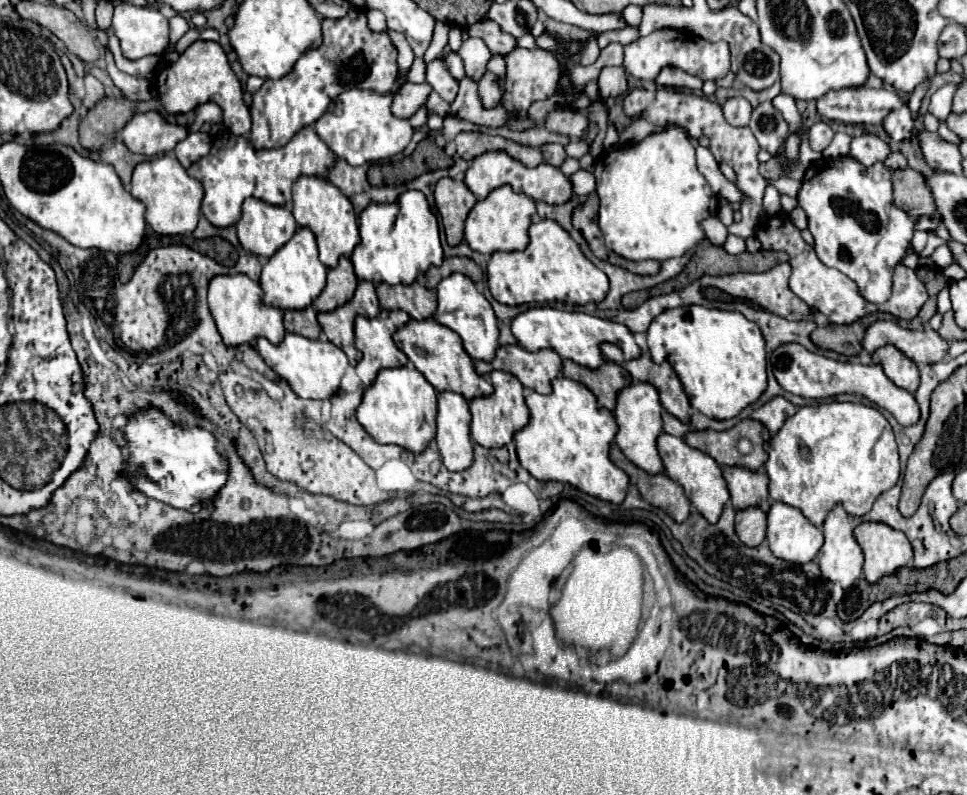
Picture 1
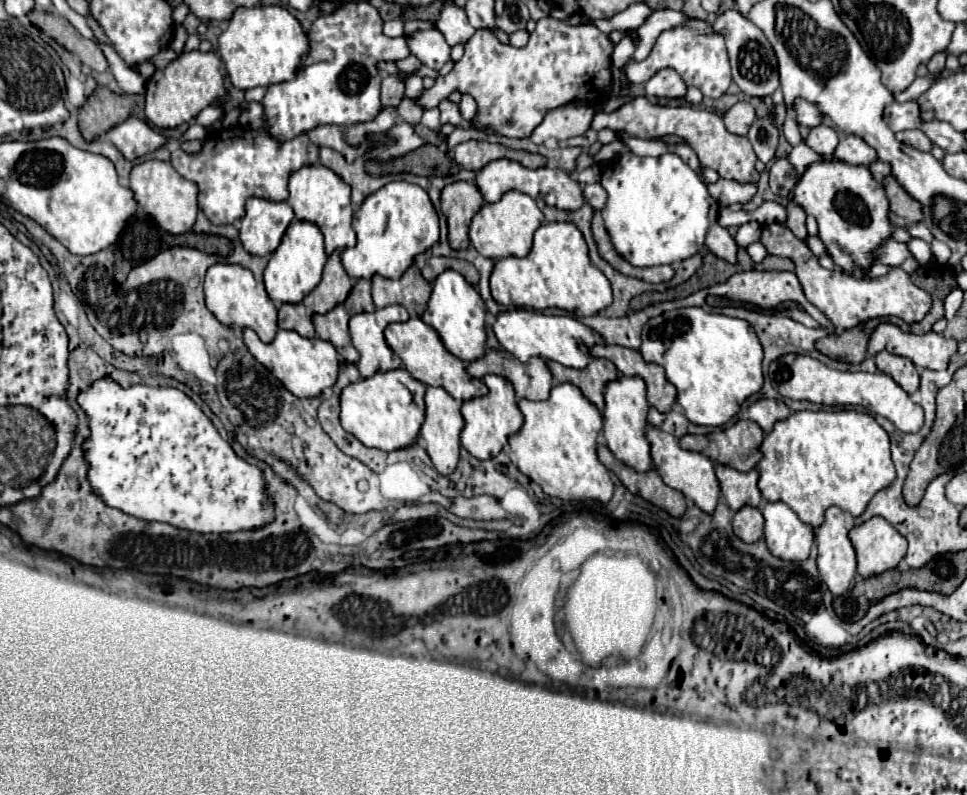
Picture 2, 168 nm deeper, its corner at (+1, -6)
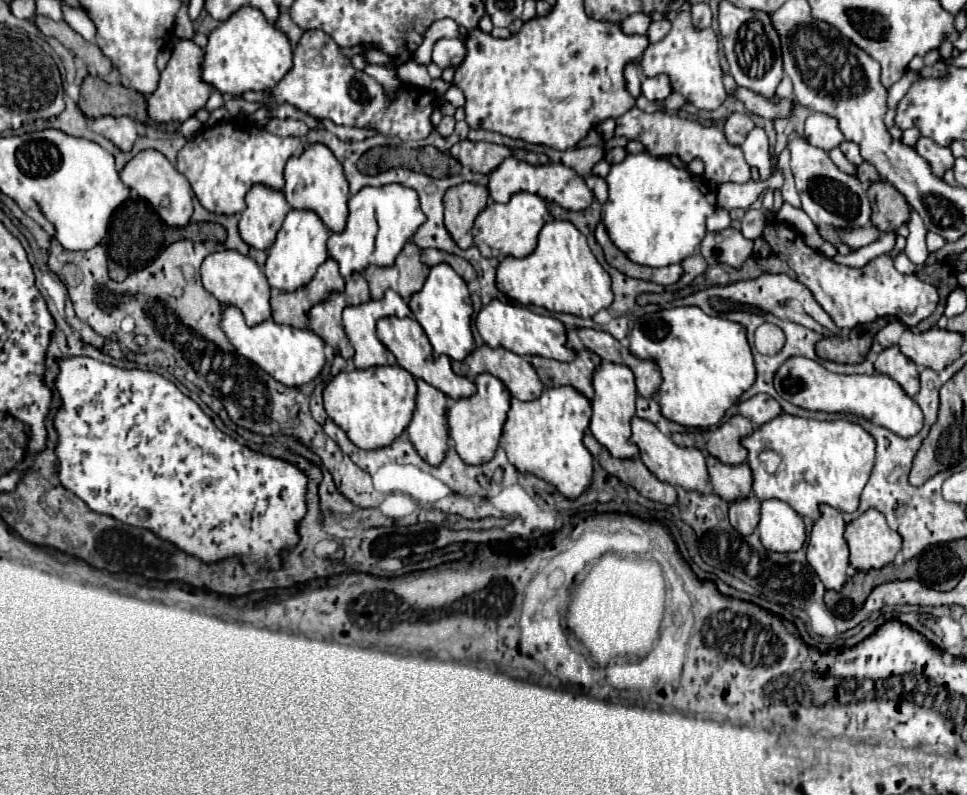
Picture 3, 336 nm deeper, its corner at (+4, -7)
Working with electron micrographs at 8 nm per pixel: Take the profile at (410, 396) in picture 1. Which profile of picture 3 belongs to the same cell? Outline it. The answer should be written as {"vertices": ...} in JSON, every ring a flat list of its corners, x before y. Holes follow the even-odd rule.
{"vertices":[[374,366,368,370,340,372,324,390,324,408,328,416,346,432,350,442,362,450,378,450,390,446,408,428,416,408,416,380,400,366]]}

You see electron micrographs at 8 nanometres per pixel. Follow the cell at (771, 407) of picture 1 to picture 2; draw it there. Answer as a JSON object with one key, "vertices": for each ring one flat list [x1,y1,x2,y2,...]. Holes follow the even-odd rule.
{"vertices":[[759,399,749,407,749,419,755,421,765,433,769,433,775,421,787,419,791,415,789,407,777,399]]}

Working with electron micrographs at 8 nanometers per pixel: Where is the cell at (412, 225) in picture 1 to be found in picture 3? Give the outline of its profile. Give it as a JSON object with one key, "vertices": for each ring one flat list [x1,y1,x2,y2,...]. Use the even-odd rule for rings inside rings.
{"vertices":[[386,184,380,188,366,186,348,200,348,224,344,232,330,234,328,252,340,264,340,274,348,280,354,272,368,266,390,266,402,252,414,232,426,222,416,190,404,184]]}

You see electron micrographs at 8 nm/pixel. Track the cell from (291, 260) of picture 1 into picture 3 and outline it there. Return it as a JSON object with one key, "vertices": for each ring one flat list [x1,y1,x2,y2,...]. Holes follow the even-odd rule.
{"vertices":[[290,210,276,242,268,250,264,274,268,278,270,288,278,292,294,292,302,286,306,286,312,278,314,272,320,264,326,262,328,250,326,250,326,240,328,240,328,228,322,224,322,220,308,210]]}

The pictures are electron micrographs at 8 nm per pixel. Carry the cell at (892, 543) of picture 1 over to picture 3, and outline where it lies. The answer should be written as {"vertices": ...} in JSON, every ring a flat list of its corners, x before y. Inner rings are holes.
{"vertices":[[868,510,846,526,844,538,850,546,850,564,856,570,878,570,890,564,902,546,900,534,888,528,878,510]]}

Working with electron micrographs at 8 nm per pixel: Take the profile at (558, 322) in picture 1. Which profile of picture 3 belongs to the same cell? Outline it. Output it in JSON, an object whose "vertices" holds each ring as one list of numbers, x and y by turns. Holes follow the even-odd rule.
{"vertices":[[492,300,478,312,476,328,490,348,502,346,518,356,542,356,554,358,558,362,574,360,574,350,566,346,566,326,560,320,552,316,534,314,532,310,522,306,512,306,512,302]]}

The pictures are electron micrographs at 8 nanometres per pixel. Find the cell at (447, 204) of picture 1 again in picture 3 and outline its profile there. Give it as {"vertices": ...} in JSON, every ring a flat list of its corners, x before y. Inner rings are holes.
{"vertices":[[458,184,444,196,444,226,460,248,472,246,472,224,480,210,486,208,488,188,478,184]]}

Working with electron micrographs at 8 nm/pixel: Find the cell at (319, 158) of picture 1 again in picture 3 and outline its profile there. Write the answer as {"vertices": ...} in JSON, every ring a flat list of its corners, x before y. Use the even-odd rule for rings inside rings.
{"vertices":[[244,120,224,122,220,126,202,128,178,152,176,170,184,174,200,200,202,208,212,214,238,214,246,208,244,196,256,184,272,190,284,188,284,166,288,158,304,152,298,138,282,138,270,134,266,128,248,124]]}

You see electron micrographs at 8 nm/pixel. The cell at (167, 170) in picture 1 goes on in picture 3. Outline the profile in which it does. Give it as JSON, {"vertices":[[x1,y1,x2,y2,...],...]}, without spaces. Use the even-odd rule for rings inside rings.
{"vertices":[[144,150,140,154,136,154,120,172,122,182,134,190,140,198,148,200,152,204,152,208,158,212,158,216,172,228,182,228,188,224,190,216,192,216,192,200,194,200,194,192,188,184,188,180,156,150]]}

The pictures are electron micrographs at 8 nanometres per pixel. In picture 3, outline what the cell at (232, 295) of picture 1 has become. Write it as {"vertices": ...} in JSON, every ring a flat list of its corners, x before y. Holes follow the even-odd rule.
{"vertices":[[232,250,210,254,202,262,202,284,222,306,234,304,240,308,246,324,262,324,262,320,270,318,270,286,252,258]]}

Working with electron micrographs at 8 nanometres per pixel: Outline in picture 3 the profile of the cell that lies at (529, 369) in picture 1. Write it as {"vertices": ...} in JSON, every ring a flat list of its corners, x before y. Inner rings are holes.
{"vertices":[[484,344,466,356,464,361,452,361,452,369,470,380,482,372,488,372,500,378,518,400,536,400,544,390,538,374,530,368,530,360,506,348,490,348]]}

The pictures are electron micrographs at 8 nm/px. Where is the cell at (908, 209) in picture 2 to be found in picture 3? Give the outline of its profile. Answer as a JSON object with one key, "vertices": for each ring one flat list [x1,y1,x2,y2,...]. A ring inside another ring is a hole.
{"vertices":[[870,184,868,198,872,202,872,224,880,232,896,232,902,224,910,220,910,206,892,184]]}

